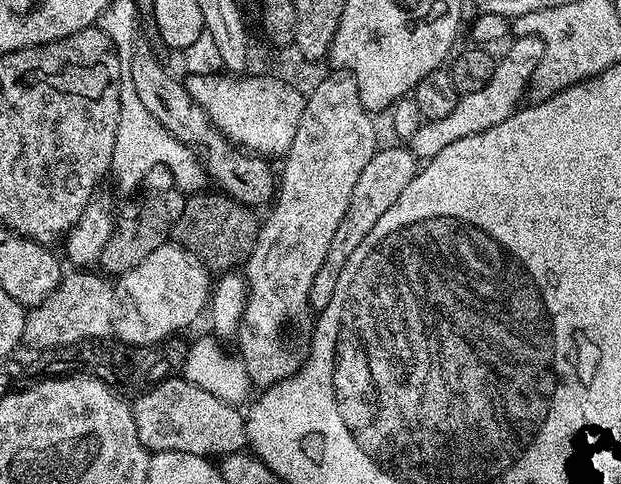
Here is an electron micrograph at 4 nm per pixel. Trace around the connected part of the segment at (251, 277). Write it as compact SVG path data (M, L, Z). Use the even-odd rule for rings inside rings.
M348 74L337 75L341 76L323 77L314 86L313 93L310 91L306 95L303 118L299 118L299 130L295 130L295 142L291 142L283 157L285 169L279 172L273 213L264 217L255 250L243 268L249 293L235 343L241 347L239 358L245 364L250 381L254 385L261 384L262 389L294 376L309 357L315 323L315 309L309 295L315 274L319 274L319 266L323 266L323 258L327 258L331 238L335 238L335 230L339 230L339 222L343 222L343 214L347 214L351 190L355 190L355 182L359 182L363 166L367 166L367 162L371 162L379 150L374 117L363 106L357 83Z

